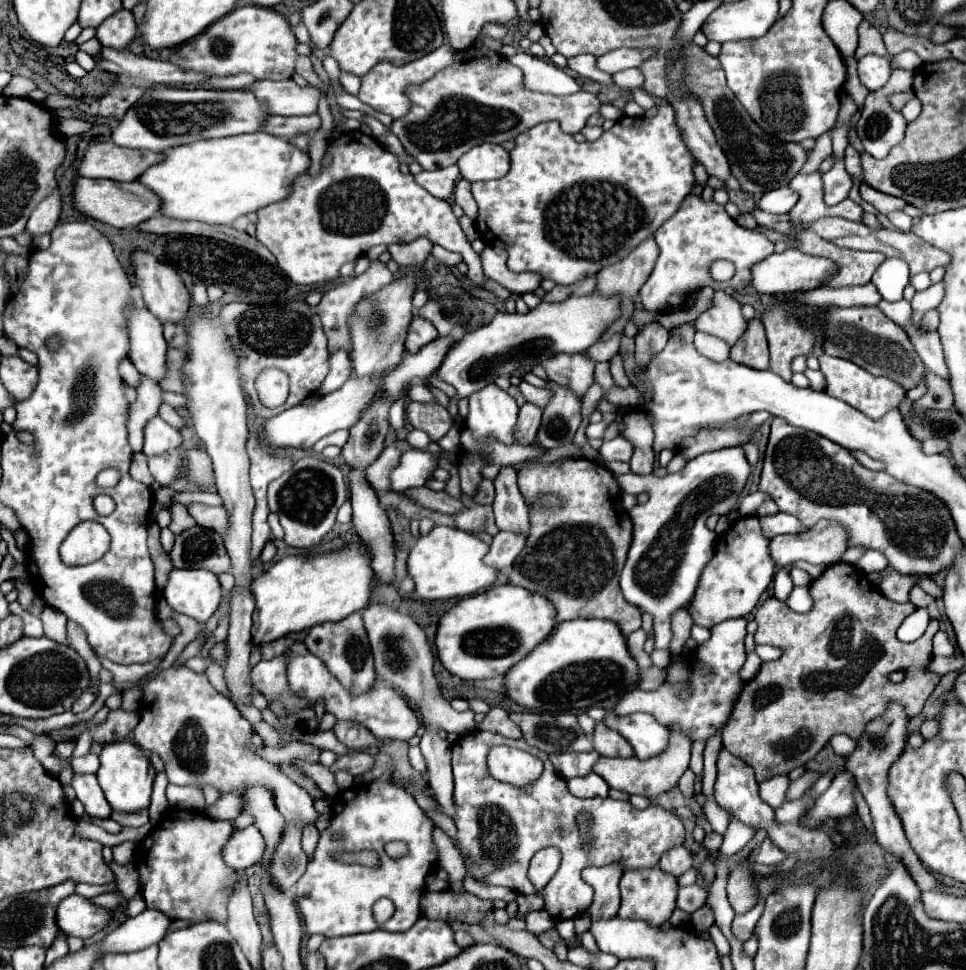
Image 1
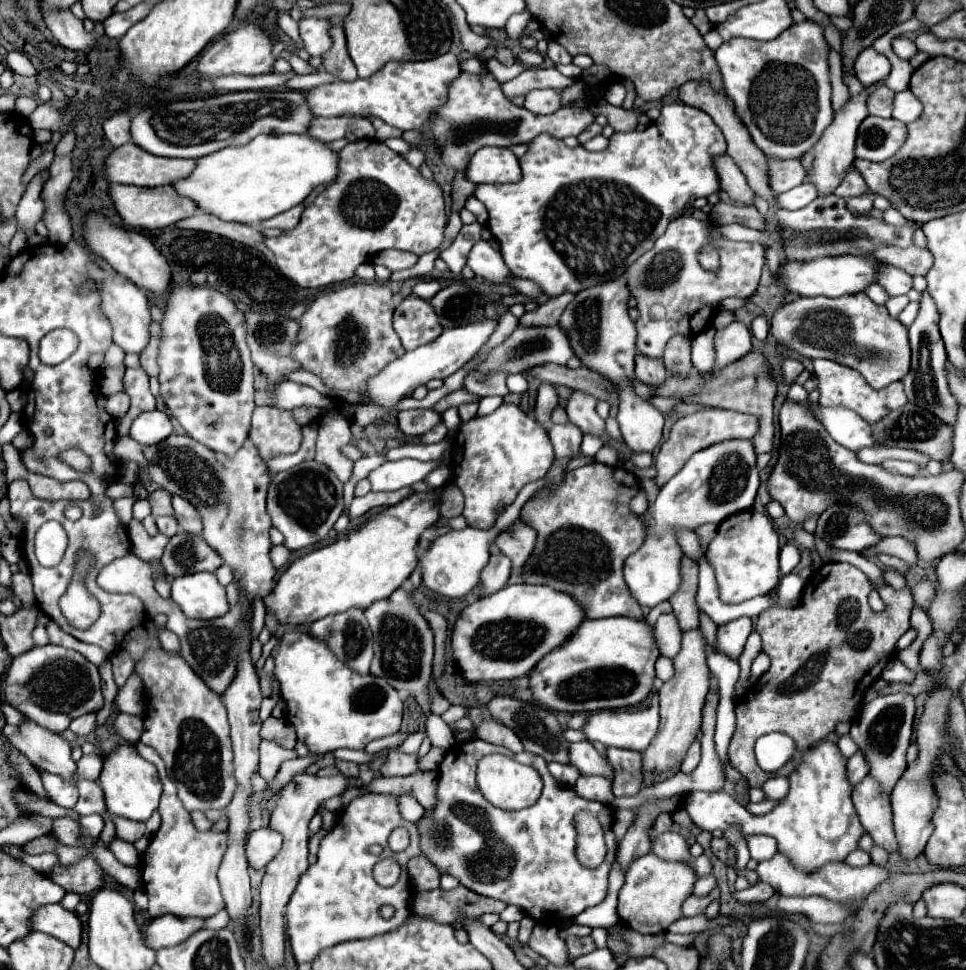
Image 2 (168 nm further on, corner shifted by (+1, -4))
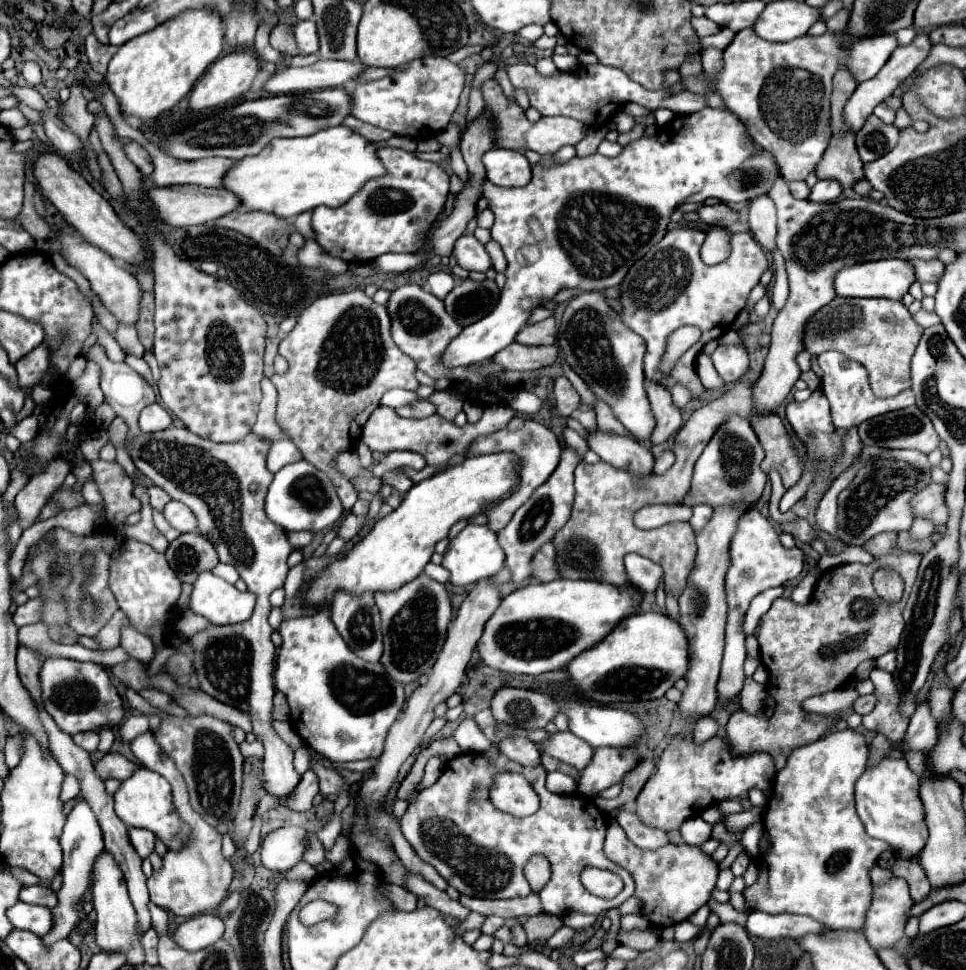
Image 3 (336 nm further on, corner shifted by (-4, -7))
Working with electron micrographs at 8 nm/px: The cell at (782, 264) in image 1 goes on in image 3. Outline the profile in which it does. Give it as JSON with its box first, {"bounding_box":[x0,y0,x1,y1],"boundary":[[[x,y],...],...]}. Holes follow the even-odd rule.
{"bounding_box":[834,259,914,299],"boundary":[[[880,259],[880,261],[866,261],[856,263],[850,267],[840,269],[834,275],[834,289],[840,297],[884,297],[884,299],[900,299],[908,293],[908,287],[914,281],[912,265],[902,259]]]}

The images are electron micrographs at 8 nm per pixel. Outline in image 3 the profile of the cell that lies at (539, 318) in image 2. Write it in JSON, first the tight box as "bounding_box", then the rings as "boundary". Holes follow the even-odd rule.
{"bounding_box":[516,317,556,345],"boundary":[[[548,317],[540,323],[526,325],[518,335],[516,341],[522,345],[552,345],[556,341],[556,321]]]}

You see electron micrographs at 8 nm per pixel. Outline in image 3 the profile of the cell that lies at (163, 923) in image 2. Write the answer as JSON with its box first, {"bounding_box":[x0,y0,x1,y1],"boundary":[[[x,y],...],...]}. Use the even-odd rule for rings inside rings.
{"bounding_box":[172,915,224,951],"boundary":[[[198,915],[176,927],[172,939],[186,951],[200,951],[224,933],[224,921],[218,915]]]}

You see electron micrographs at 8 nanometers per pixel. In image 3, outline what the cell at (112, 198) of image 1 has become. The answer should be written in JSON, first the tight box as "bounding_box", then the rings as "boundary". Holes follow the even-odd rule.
{"bounding_box":[146,185,240,227],"boundary":[[[182,185],[182,187],[154,187],[146,191],[148,199],[154,203],[158,217],[172,227],[190,227],[190,225],[202,225],[208,221],[216,221],[218,217],[234,211],[240,207],[240,201],[232,197],[232,193],[224,189],[206,189],[198,185]]]}

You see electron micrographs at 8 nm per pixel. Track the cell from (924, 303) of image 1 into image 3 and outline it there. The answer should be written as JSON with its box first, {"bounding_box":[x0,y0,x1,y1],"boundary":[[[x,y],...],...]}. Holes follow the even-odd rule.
{"bounding_box":[912,309,940,327],"boundary":[[[920,309],[918,313],[914,313],[912,319],[914,319],[920,327],[928,327],[928,325],[936,325],[936,323],[940,323],[940,319],[938,319],[936,313],[928,313],[928,311],[924,311],[924,309]]]}

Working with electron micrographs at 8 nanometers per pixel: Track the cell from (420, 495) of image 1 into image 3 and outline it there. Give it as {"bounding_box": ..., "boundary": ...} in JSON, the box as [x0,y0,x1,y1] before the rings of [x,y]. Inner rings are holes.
{"bounding_box":[338,513,368,541],"boundary":[[[350,513],[350,515],[344,519],[342,527],[338,529],[338,537],[342,537],[344,541],[350,541],[350,539],[364,527],[366,517],[368,517],[368,515],[354,515],[354,513]]]}

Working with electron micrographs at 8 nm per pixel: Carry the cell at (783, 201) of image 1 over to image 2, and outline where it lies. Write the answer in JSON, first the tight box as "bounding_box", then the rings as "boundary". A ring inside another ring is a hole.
{"bounding_box":[779,182,819,210],"boundary":[[[803,182],[801,186],[795,186],[789,192],[779,194],[779,204],[787,210],[799,210],[799,208],[807,206],[809,202],[813,202],[817,196],[819,194],[817,194],[815,186],[811,186],[811,182]]]}

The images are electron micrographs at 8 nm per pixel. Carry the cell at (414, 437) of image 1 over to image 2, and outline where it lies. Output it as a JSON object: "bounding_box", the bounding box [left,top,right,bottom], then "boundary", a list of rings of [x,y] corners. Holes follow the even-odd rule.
{"bounding_box":[421,420,447,444],"boundary":[[[441,420],[439,426],[435,426],[435,430],[431,430],[431,432],[427,432],[425,438],[421,438],[421,440],[423,440],[423,444],[433,444],[433,442],[443,440],[445,434],[447,434],[447,426],[445,426],[445,422]]]}

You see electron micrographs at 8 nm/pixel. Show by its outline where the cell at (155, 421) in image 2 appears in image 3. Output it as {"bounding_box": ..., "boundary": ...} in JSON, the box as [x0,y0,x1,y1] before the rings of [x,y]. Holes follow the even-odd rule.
{"bounding_box":[140,403,172,433],"boundary":[[[158,403],[144,407],[144,411],[140,413],[140,431],[142,433],[156,433],[156,431],[164,431],[168,427],[172,427],[172,417]]]}

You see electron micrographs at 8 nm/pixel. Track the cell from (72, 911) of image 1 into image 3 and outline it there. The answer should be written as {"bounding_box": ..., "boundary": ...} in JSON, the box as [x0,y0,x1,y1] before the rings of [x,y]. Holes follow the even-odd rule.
{"bounding_box":[8,901,52,937],"boundary":[[[18,901],[14,907],[8,909],[8,919],[16,929],[32,931],[40,937],[48,935],[48,931],[52,929],[52,911],[40,905],[28,905]]]}

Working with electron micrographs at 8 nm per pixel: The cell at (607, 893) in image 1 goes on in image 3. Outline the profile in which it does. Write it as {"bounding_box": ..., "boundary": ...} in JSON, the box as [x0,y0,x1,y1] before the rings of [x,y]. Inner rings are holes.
{"bounding_box":[636,737,776,829],"boundary":[[[674,737],[668,749],[662,753],[656,773],[648,779],[636,799],[638,819],[654,829],[678,829],[686,819],[700,815],[708,805],[724,799],[734,799],[750,789],[768,789],[776,777],[772,757],[766,753],[752,753],[748,757],[736,757],[728,751],[728,745],[720,737],[696,745],[692,739]]]}

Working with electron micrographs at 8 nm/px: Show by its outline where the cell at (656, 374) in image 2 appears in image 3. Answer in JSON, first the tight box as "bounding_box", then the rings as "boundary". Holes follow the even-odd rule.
{"bounding_box":[646,381,682,445],"boundary":[[[648,381],[646,391],[648,391],[652,413],[656,417],[656,429],[652,433],[652,443],[658,445],[658,443],[664,443],[670,435],[674,435],[680,429],[682,417],[680,417],[680,409],[674,405],[670,397],[670,391],[664,385]]]}

